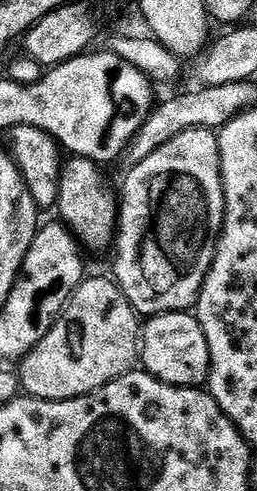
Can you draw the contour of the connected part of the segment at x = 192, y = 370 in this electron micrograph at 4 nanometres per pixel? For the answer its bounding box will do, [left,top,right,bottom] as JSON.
[140,311,210,387]

